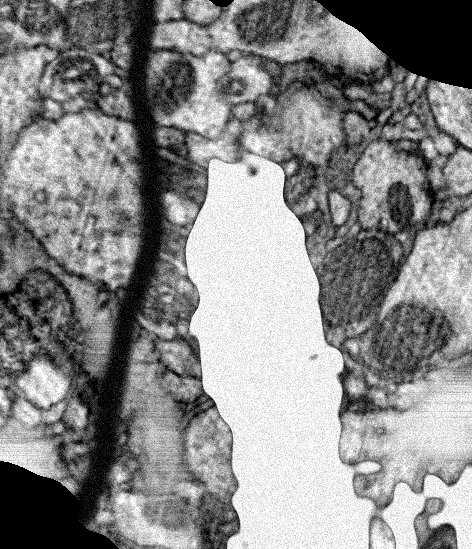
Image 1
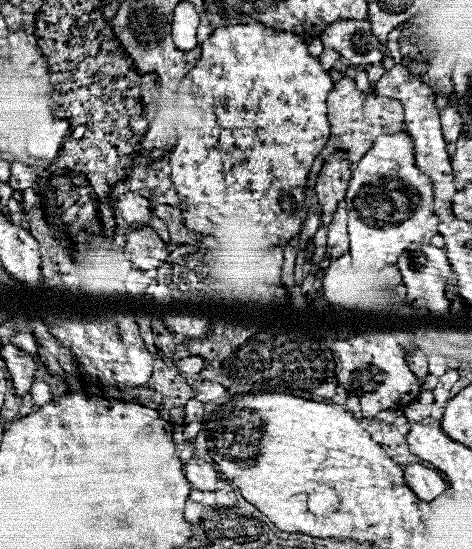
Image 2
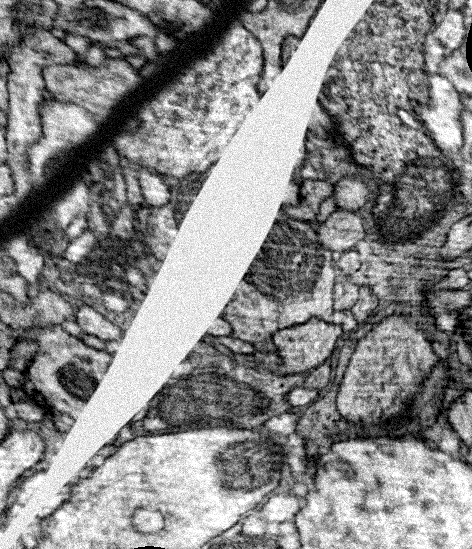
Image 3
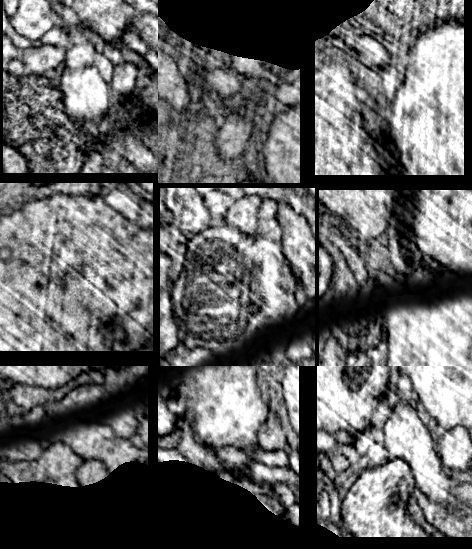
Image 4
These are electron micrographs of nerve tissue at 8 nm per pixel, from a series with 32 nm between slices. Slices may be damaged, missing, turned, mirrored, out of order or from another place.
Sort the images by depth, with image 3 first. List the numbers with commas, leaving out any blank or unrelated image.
3, 2, 1, 4

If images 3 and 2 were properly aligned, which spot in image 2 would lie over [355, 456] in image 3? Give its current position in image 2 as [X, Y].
[134, 420]

